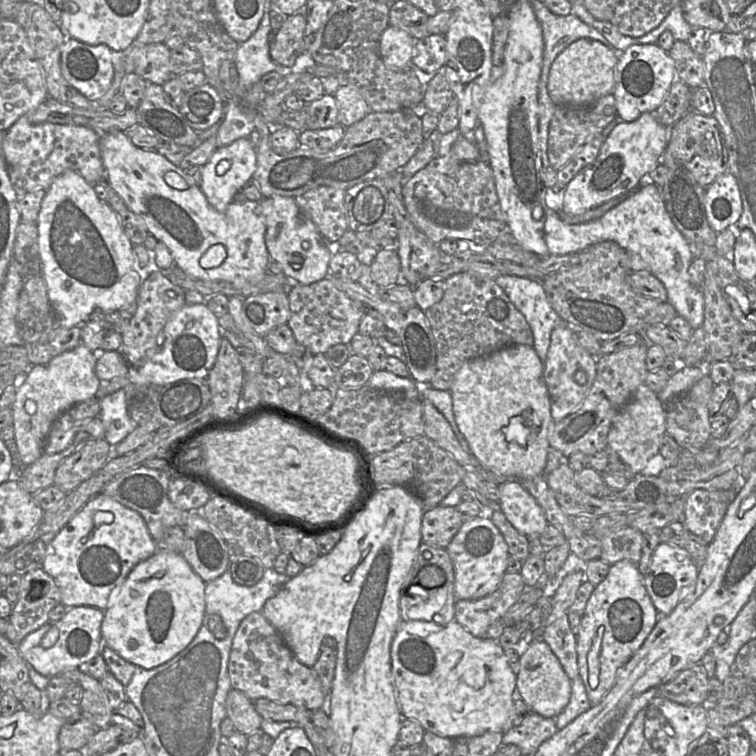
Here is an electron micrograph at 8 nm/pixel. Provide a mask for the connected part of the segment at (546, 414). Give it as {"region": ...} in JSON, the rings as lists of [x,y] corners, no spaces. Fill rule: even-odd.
{"region":[[[511,345],[489,355],[466,361],[450,388],[453,412],[469,452],[486,469],[508,479],[526,480],[541,476],[550,448],[550,397],[544,381],[544,364],[533,346]]]}

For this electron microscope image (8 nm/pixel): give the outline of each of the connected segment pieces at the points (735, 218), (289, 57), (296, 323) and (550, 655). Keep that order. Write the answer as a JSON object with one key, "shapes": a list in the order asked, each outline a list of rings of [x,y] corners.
{"shapes":[[[[729,171],[706,188],[705,209],[709,225],[717,234],[739,221],[743,204],[737,180]]],[[[295,14],[285,19],[276,34],[275,40],[269,45],[270,57],[276,63],[292,68],[297,58],[303,53],[306,19],[302,14]]],[[[330,276],[309,285],[296,283],[288,297],[290,315],[287,324],[296,342],[308,347],[314,355],[325,354],[337,344],[349,345],[365,314],[365,308],[339,290]]],[[[535,638],[520,656],[519,663],[520,667],[516,675],[518,697],[531,711],[543,717],[555,718],[566,707],[571,696],[571,680],[559,660],[545,641]]]]}

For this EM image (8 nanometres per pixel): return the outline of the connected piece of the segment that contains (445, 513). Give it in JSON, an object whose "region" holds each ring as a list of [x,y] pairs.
{"region":[[[440,504],[425,510],[422,519],[422,542],[447,548],[462,524],[462,517],[456,507]]]}

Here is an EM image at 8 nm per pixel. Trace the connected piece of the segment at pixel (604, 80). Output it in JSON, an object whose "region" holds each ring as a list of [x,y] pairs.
{"region":[[[590,38],[571,43],[554,60],[548,76],[547,90],[556,106],[585,108],[613,93],[618,53]]]}

